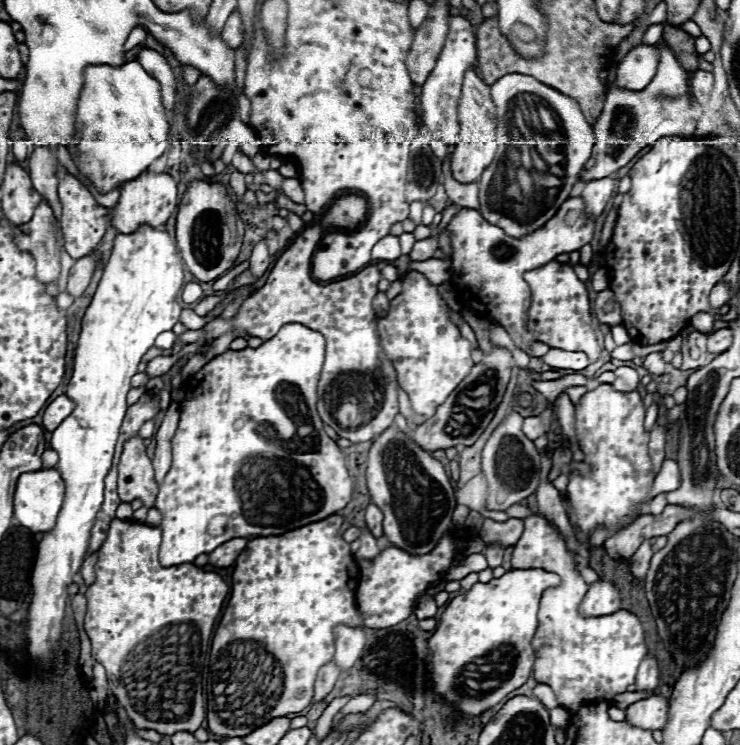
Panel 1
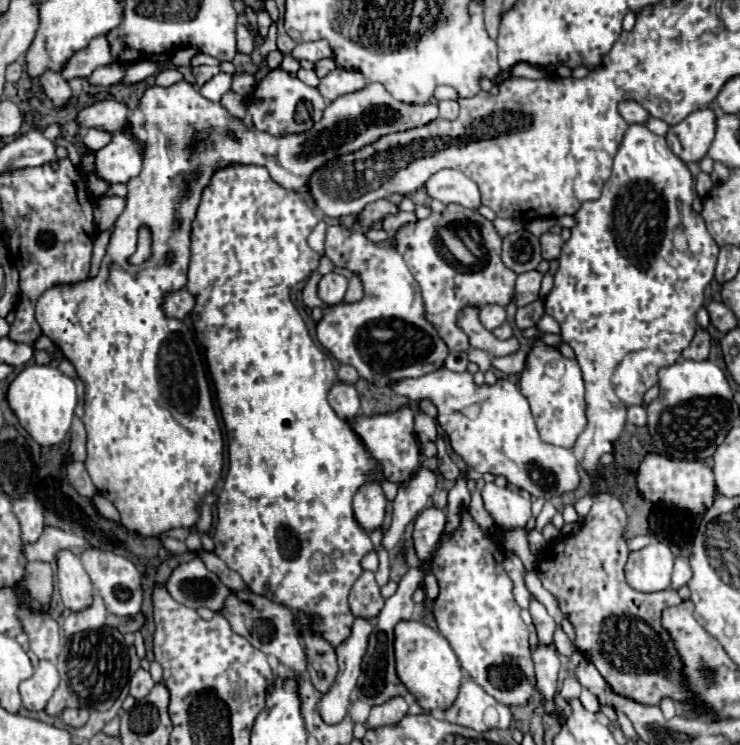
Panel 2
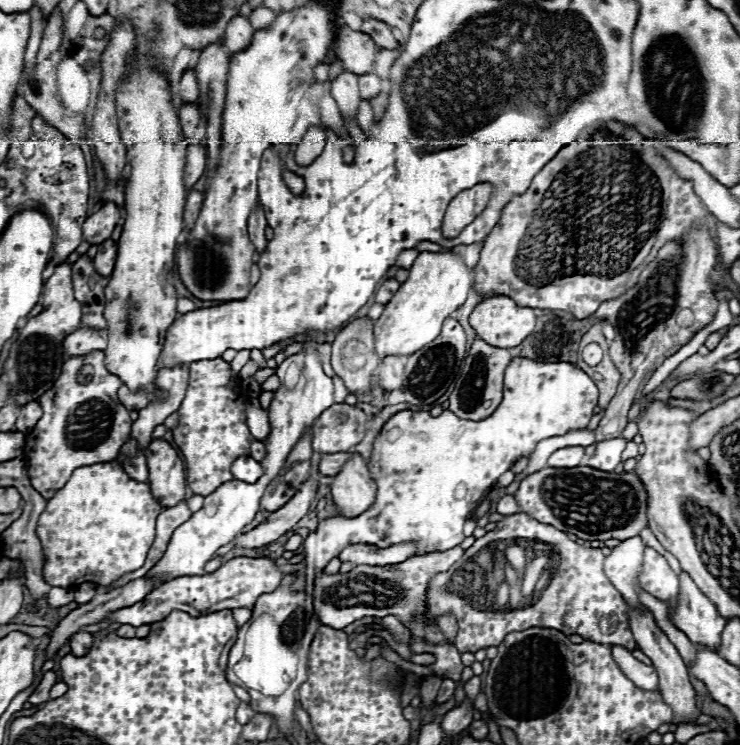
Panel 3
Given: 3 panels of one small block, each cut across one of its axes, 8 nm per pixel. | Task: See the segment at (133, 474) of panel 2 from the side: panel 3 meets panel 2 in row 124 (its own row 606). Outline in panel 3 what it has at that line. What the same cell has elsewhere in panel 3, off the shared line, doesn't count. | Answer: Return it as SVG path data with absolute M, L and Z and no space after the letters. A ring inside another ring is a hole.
M454 546L444 552L430 552L424 556L408 558L406 562L394 566L356 566L346 574L326 574L322 572L312 582L312 600L322 604L322 610L316 610L322 624L332 628L346 628L354 620L366 616L396 616L406 624L414 636L422 636L430 642L444 642L444 636L436 624L424 624L418 616L424 612L424 594L430 578L438 572L446 572L464 550ZM238 556L230 562L222 564L220 570L212 574L204 574L198 578L174 578L174 582L164 582L162 586L154 588L142 602L136 602L134 606L128 606L126 610L116 610L106 614L104 620L118 622L118 624L130 624L130 626L142 626L142 624L154 624L166 618L174 610L186 610L190 614L210 614L216 610L226 608L252 608L260 594L274 592L280 582L286 578L286 572L280 572L280 566L272 558L248 558Z

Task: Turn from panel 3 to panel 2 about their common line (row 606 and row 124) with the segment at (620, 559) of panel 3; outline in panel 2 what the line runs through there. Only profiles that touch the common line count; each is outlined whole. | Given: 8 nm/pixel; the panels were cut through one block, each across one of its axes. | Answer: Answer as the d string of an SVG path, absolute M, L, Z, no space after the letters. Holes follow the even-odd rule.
M632 124L622 140L620 150L614 156L614 166L612 166L612 176L606 180L604 188L602 188L602 196L598 200L592 202L584 202L582 208L576 212L576 220L578 224L572 228L572 238L564 244L562 254L560 254L560 266L558 272L554 276L554 288L550 292L550 296L546 298L546 314L556 318L560 328L562 328L562 340L566 344L572 346L572 350L576 352L576 360L582 368L582 378L586 382L586 404L588 404L588 426L586 430L578 436L572 452L578 458L578 464L582 466L584 472L590 474L592 484L596 486L598 480L598 470L600 470L600 456L606 452L612 452L612 444L614 440L618 440L618 436L624 430L626 424L626 410L628 406L634 404L642 404L644 392L648 388L652 388L658 382L658 370L662 366L670 366L674 364L682 350L690 344L694 332L696 332L696 312L702 308L704 302L704 288L712 282L714 278L714 266L716 266L716 258L718 258L718 244L712 240L712 236L706 230L706 224L702 220L702 216L698 212L692 210L692 200L694 200L694 190L692 190L692 174L688 170L688 164L682 162L666 144L664 136L656 136L654 132L650 132L646 126L642 124ZM676 230L684 230L684 236L688 238L688 246L686 250L678 250L674 244L674 234Z

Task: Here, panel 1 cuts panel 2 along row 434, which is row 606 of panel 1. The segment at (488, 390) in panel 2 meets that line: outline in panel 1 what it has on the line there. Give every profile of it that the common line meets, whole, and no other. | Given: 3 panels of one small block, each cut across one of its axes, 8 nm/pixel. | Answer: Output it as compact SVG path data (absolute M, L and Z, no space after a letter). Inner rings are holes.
M510 570L500 578L492 578L488 584L474 584L470 592L458 594L446 604L442 618L438 620L436 632L428 640L432 652L428 672L432 680L432 690L444 702L456 702L454 710L460 714L480 716L484 710L496 706L506 694L520 688L532 674L536 650L532 648L532 638L538 628L536 612L542 594L548 588L560 586L560 576L546 570Z

